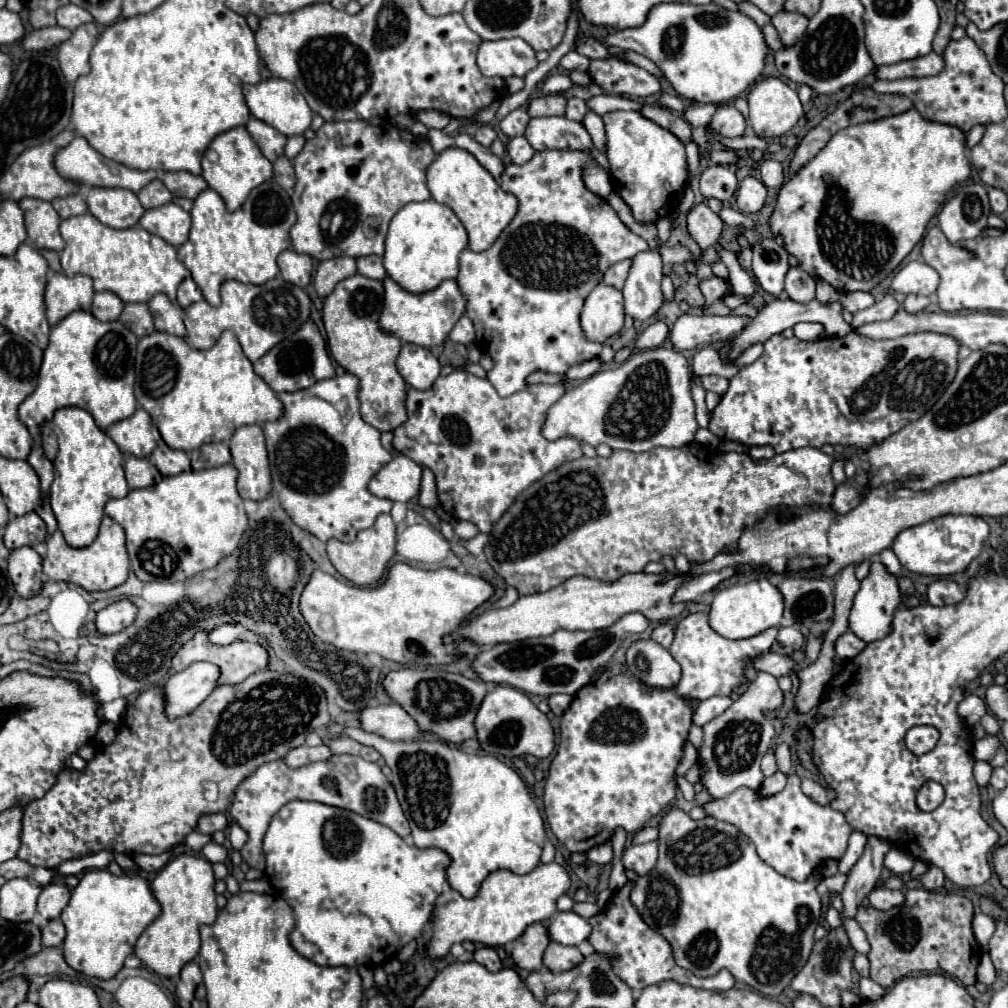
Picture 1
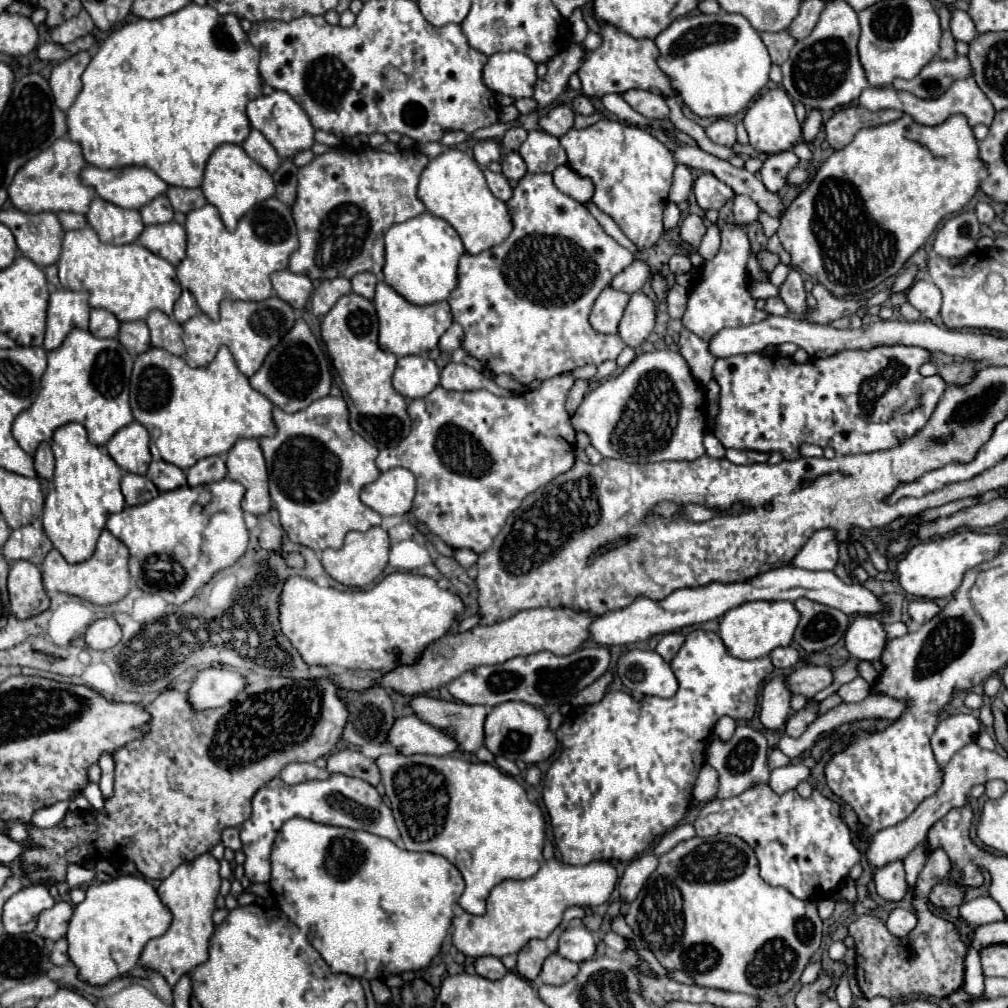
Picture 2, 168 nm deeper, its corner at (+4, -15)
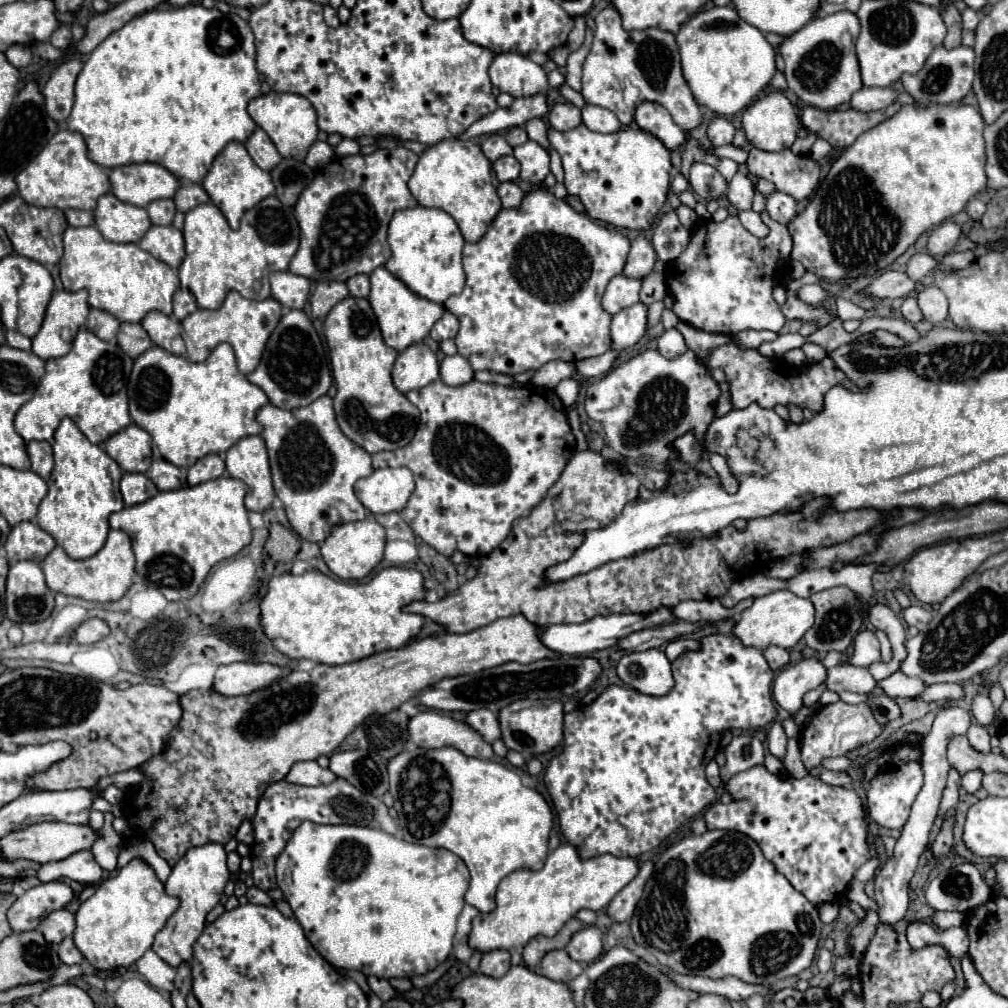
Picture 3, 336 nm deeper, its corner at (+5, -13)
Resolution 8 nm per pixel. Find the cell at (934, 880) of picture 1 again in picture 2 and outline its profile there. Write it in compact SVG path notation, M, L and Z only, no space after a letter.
M942 880L938 882L932 892L930 892L930 902L938 908L948 908L948 906L956 906L962 902L962 892L964 888L958 888L954 882L950 880Z

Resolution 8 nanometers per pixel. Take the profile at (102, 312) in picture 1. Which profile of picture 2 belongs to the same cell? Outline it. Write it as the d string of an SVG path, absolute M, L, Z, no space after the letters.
M92 308L90 310L90 332L98 338L114 338L118 334L120 322L118 318L104 310L104 308Z

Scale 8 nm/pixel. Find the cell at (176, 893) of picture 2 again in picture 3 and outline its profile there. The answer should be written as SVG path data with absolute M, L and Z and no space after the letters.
M205 844L193 848L181 858L181 862L173 866L171 876L165 882L165 890L167 894L177 896L181 904L175 910L175 914L165 922L165 928L157 932L153 942L153 950L169 966L177 968L181 962L189 962L193 958L193 944L201 936L201 930L205 928L205 916L219 904L219 894L223 892L227 882L229 882L229 868L223 844Z

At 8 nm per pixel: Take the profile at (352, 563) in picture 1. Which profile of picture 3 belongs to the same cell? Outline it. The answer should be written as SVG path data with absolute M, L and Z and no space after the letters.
M367 518L333 528L333 532L321 544L321 556L335 576L343 580L363 580L381 562L383 548L385 548L385 528L377 520Z

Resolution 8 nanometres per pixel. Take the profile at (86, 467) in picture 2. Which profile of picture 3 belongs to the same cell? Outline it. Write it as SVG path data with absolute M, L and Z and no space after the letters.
M63 418L55 430L53 442L55 468L51 472L51 484L55 486L55 498L43 498L37 512L37 524L53 534L53 540L75 560L97 554L109 534L109 516L123 508L119 480L121 470L113 458L99 446L91 444L87 436L75 426L73 420Z

